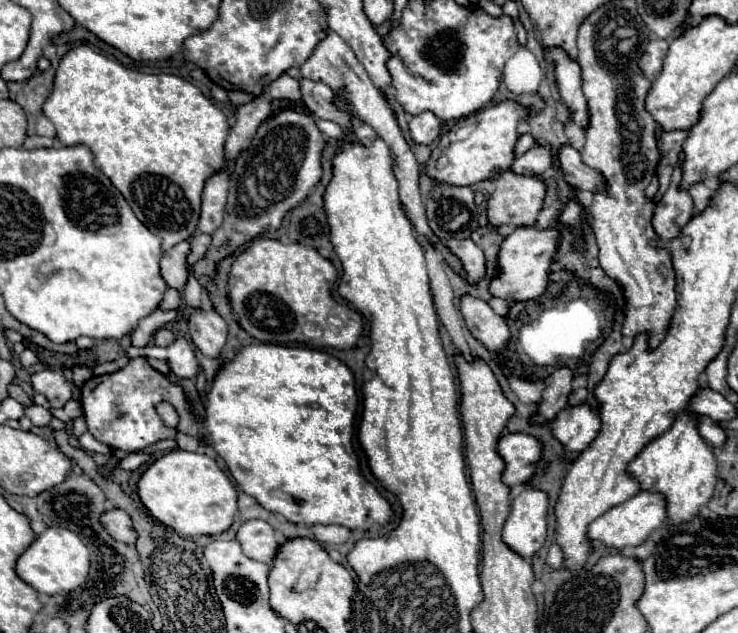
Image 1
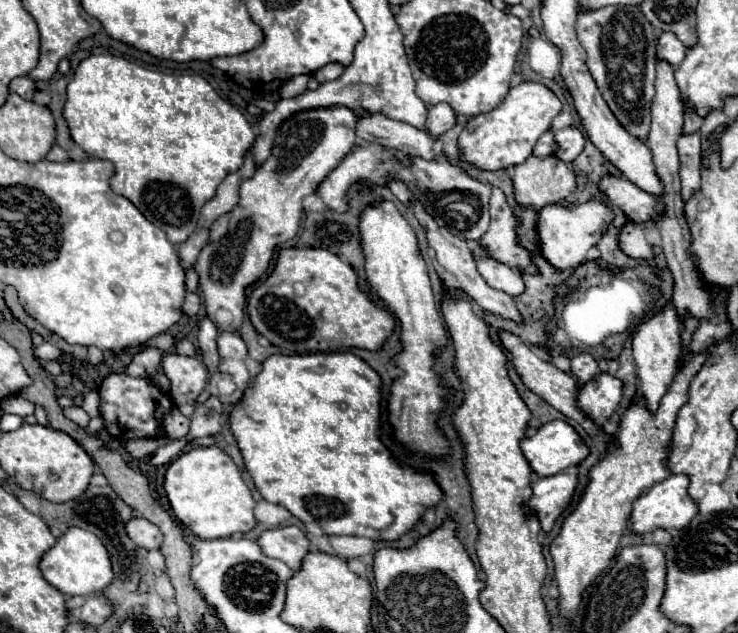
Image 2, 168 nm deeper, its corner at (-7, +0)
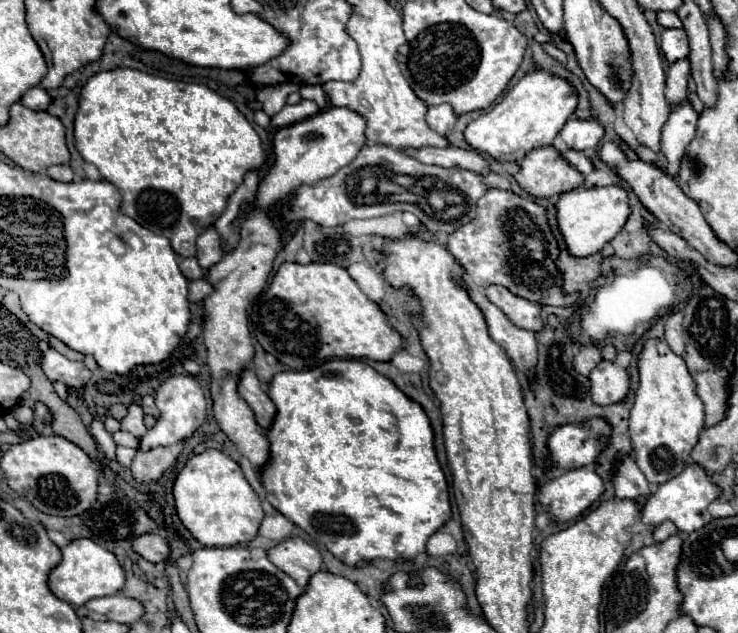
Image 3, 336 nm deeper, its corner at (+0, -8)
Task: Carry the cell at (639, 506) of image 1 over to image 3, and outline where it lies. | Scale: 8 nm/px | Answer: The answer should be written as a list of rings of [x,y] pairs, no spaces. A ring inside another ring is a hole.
[[[688,464],[682,474],[660,484],[658,490],[652,492],[652,496],[646,500],[646,504],[642,508],[640,522],[646,526],[652,526],[652,528],[658,528],[662,522],[670,520],[680,532],[688,534],[712,520],[712,516],[708,514],[708,504],[712,500],[716,500],[718,496],[720,496],[720,488],[710,480],[710,476],[704,474],[704,470],[700,470],[700,466]]]

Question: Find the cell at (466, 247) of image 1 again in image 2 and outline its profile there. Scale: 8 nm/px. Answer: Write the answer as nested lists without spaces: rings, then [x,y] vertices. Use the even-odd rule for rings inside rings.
[[[475,248],[473,252],[477,260],[477,270],[491,288],[503,290],[509,296],[521,296],[525,292],[525,282],[517,270],[511,270],[509,266],[495,262],[493,258],[487,258],[481,248]]]

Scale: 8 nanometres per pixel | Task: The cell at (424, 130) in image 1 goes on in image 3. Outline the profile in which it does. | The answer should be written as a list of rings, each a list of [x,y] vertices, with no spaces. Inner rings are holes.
[[[440,104],[440,106],[430,106],[428,114],[426,114],[426,122],[432,130],[436,130],[438,134],[448,134],[450,128],[456,122],[456,114],[452,112],[452,108],[448,104]]]

